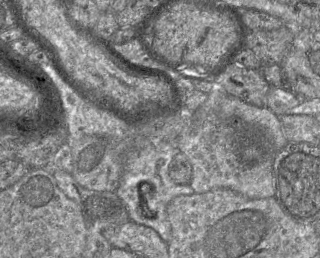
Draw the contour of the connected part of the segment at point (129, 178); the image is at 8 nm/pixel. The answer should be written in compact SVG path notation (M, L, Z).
M150 140L140 149L132 149L125 154L125 164L120 184L115 193L127 210L129 221L154 229L163 241L171 240L171 225L166 207L178 195L191 195L194 190L189 184L177 184L169 176L169 165L180 152L175 142Z

